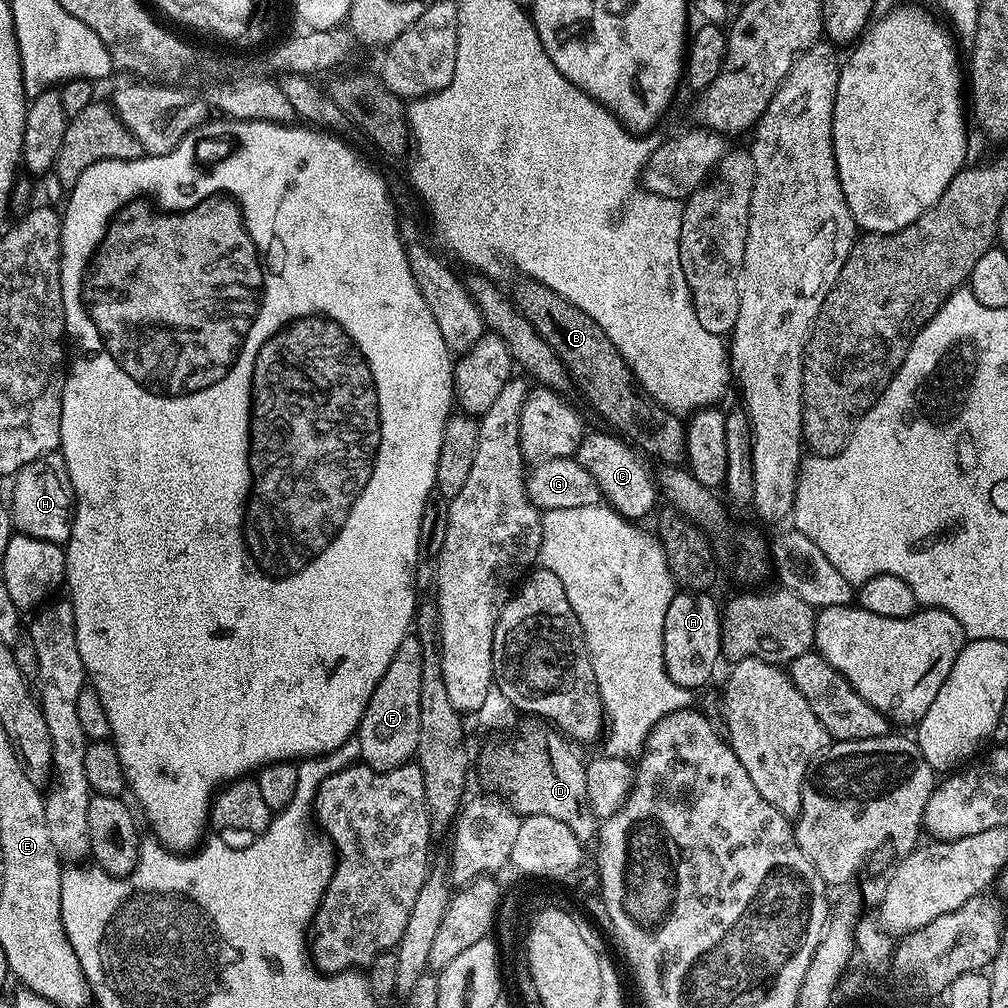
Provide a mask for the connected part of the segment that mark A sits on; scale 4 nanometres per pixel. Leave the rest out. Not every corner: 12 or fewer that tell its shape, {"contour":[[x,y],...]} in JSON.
{"contour":[[677,591],[662,634],[666,674],[699,690],[721,663],[721,605]]}

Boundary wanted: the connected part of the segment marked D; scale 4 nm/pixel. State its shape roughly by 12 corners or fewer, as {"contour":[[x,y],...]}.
{"contour":[[532,722],[488,756],[521,817],[546,814],[595,841],[586,770],[559,731]]}

